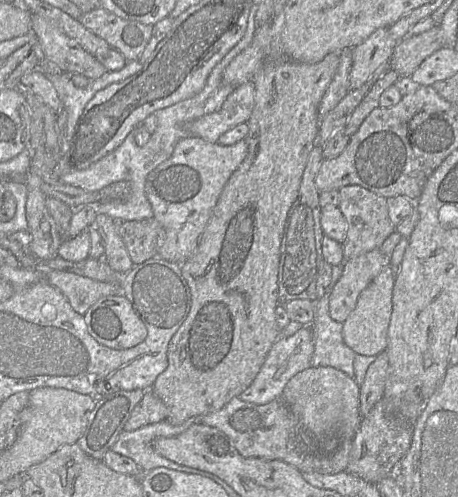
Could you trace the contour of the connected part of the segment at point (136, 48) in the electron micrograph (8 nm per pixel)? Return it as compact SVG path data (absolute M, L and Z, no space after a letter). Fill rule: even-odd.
M102 7L83 13L79 21L85 28L104 39L110 47L118 50L128 62L139 59L153 33L153 25L120 18Z

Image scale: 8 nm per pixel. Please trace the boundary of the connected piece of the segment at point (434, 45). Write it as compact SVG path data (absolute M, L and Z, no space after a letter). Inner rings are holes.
M439 25L421 34L408 35L394 48L389 67L400 77L410 77L428 56L442 47Z

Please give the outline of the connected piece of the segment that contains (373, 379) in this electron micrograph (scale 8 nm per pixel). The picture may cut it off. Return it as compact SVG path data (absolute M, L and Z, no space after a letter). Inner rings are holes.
M386 351L376 356L360 386L360 412L366 416L382 399L386 387L389 359Z

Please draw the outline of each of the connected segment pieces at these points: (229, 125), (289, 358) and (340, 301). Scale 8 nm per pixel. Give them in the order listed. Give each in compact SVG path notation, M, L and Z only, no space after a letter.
M253 81L236 87L219 111L204 115L186 125L189 135L216 143L228 130L248 122L254 108L254 97Z
M303 326L292 336L279 337L268 351L258 374L239 395L239 398L257 405L264 405L281 398L289 380L297 373L312 366L313 352L314 341L310 326Z
M380 248L345 260L341 265L340 278L329 290L331 318L344 323L354 310L360 293L388 266L391 266L391 257L386 256Z

